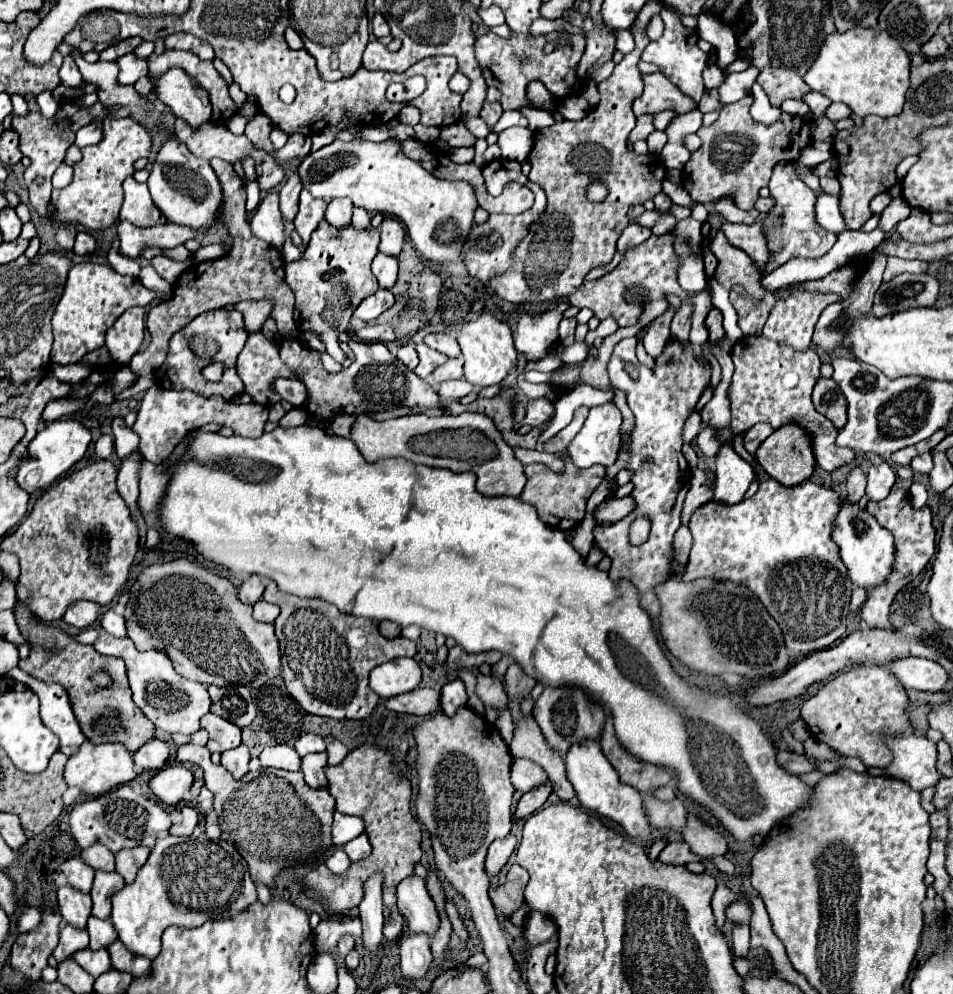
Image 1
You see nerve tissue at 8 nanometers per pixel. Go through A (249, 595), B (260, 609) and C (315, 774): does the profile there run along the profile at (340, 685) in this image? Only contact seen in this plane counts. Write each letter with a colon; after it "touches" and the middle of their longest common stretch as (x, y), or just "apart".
A: touches (264, 589)
B: touches (275, 605)
C: apart

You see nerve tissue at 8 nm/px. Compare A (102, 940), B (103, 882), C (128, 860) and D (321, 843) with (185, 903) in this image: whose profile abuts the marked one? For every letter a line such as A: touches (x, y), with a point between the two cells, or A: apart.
A: touches (113, 927)
B: touches (111, 902)
C: touches (139, 868)
D: touches (241, 857)

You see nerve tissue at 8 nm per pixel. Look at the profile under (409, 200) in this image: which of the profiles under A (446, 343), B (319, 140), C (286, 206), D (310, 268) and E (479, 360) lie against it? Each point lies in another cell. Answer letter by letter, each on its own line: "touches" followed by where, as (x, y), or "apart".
A: apart
B: touches (324, 145)
C: touches (300, 177)
D: touches (343, 196)
E: apart

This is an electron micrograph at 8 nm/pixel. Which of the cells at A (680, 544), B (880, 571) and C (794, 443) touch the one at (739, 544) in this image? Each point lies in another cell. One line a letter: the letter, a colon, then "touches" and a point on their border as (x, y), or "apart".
A: touches (690, 534)
B: touches (838, 547)
C: touches (784, 485)

